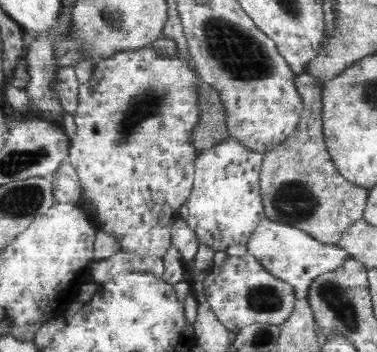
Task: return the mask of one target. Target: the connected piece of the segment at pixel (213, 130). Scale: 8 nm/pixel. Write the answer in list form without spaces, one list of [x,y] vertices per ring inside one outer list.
[[[203,84],[201,89],[201,106],[203,106],[203,122],[194,130],[197,150],[212,148],[221,141],[231,137],[228,129],[229,113],[224,106],[221,94],[214,86]]]

